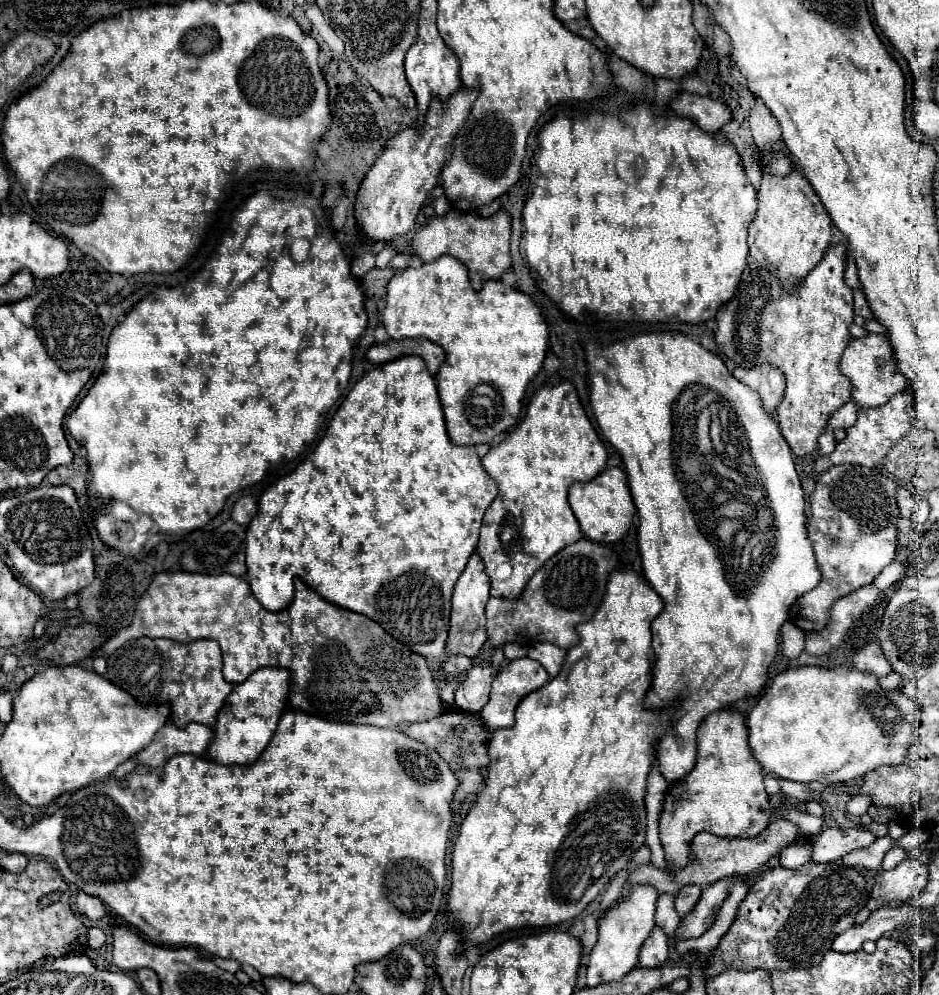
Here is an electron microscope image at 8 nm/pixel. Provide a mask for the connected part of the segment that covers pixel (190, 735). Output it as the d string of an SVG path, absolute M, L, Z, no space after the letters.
M165 723L151 745L147 745L135 759L145 767L161 767L173 755L187 753L187 755L203 755L213 739L213 729L189 723L185 729L177 729L173 723Z

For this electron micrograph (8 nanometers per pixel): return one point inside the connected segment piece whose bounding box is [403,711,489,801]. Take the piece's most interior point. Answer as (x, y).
(460, 738)

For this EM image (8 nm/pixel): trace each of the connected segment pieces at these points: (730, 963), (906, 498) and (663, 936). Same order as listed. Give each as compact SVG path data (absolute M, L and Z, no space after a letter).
M809 861L799 869L785 869L775 867L761 871L747 897L741 901L737 909L737 917L731 929L721 937L717 949L713 949L709 961L705 963L705 977L711 979L721 973L725 967L733 969L807 969L821 961L821 957L831 949L833 939L843 931L851 929L855 923L855 915L865 907L869 901L869 893L865 889L865 879L853 867L845 867L837 863L815 863Z
M899 487L897 489L897 505L899 505L899 511L901 511L901 517L905 519L911 519L913 513L917 511L917 499L913 497L913 493L905 487Z
M655 925L653 931L649 933L649 937L645 939L643 947L641 947L641 955L639 955L639 967L657 967L661 965L665 959L669 957L669 945L667 945L667 933Z

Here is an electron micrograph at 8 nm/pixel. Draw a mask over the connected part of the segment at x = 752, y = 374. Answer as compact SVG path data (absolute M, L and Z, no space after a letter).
M761 365L761 367L753 367L753 369L735 367L733 377L739 379L741 383L749 385L751 389L755 389L761 395L763 407L767 413L775 413L777 405L783 401L785 377L777 367L771 367L771 365Z

